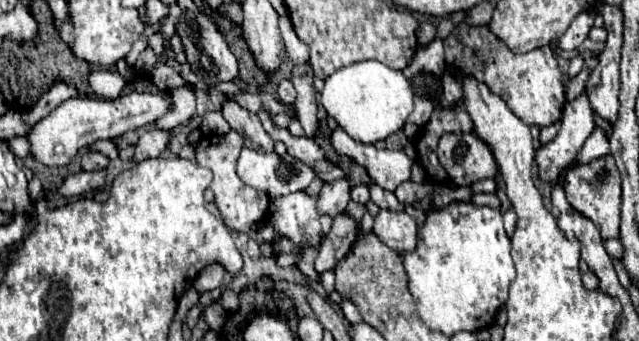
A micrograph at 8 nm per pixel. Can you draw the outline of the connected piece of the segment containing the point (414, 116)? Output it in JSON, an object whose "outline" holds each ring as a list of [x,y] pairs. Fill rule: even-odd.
{"outline":[[[416,97],[416,99],[414,99],[414,111],[410,113],[408,123],[414,123],[414,125],[422,127],[422,125],[430,119],[432,111],[434,111],[434,105],[432,105],[428,99],[420,99],[420,97]]]}

